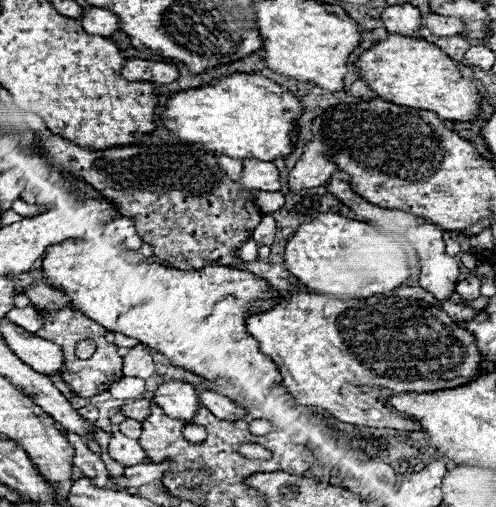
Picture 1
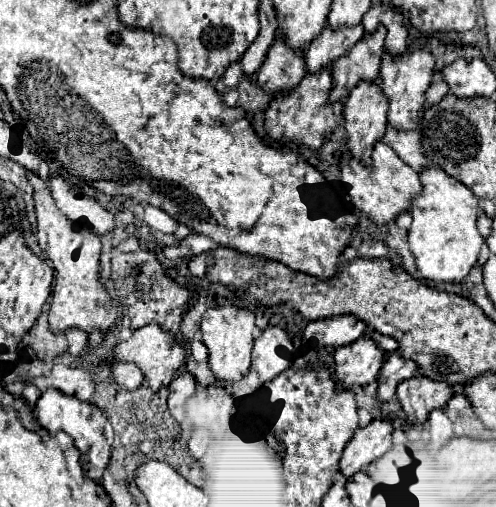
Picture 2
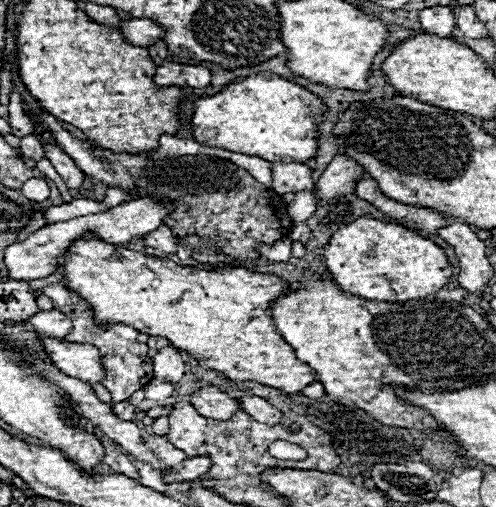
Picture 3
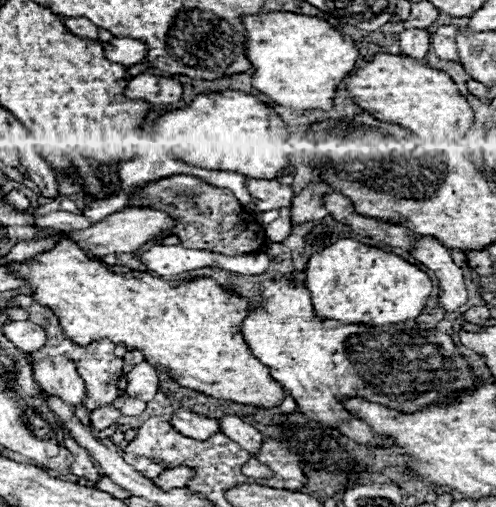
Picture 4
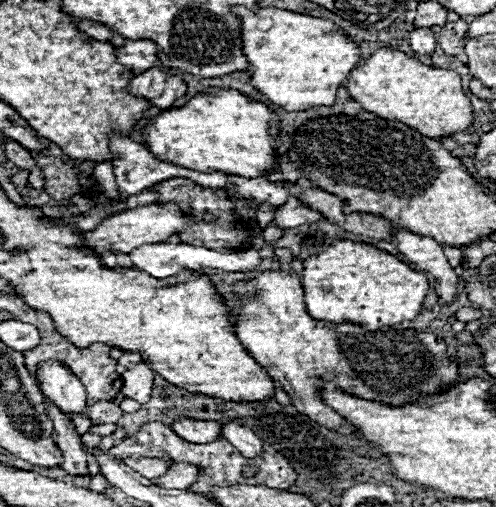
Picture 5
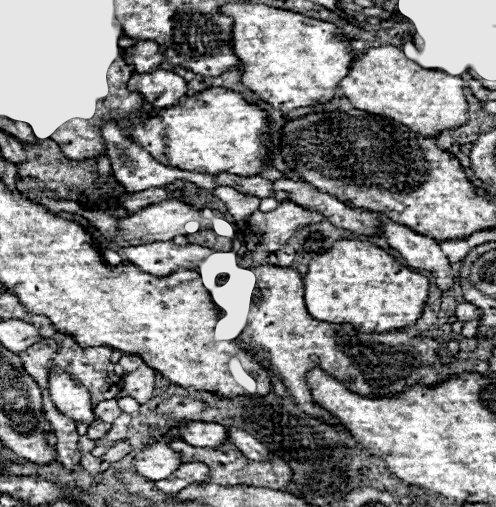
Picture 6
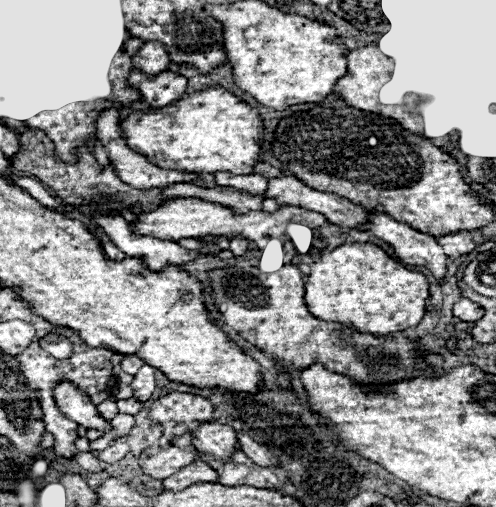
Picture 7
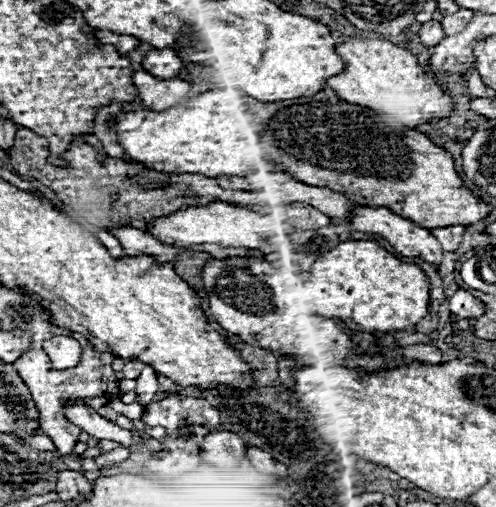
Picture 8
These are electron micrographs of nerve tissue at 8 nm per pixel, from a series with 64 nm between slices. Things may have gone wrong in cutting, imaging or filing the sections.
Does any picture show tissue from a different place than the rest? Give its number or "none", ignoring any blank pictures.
2

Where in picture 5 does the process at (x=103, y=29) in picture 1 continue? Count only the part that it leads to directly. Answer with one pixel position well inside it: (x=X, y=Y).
(x=140, y=56)

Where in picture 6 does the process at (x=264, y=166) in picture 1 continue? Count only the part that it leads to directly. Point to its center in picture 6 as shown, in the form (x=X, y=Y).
(x=258, y=187)

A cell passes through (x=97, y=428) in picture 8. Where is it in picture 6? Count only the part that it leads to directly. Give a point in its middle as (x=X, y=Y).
(x=69, y=396)

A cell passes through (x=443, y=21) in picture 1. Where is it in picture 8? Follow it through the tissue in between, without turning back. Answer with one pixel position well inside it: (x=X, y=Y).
(x=451, y=25)

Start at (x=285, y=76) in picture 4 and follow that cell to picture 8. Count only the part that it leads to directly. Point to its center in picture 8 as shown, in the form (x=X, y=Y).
(x=274, y=56)

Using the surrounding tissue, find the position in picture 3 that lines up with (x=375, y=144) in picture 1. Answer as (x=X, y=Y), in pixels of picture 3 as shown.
(x=409, y=146)

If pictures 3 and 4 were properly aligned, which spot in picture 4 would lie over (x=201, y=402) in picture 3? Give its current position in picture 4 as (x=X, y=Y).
(x=174, y=418)

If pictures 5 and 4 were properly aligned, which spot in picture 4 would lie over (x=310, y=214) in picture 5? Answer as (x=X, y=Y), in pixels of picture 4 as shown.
(x=315, y=214)

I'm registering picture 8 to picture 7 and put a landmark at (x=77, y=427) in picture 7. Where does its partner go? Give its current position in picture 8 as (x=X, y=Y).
(x=78, y=431)

